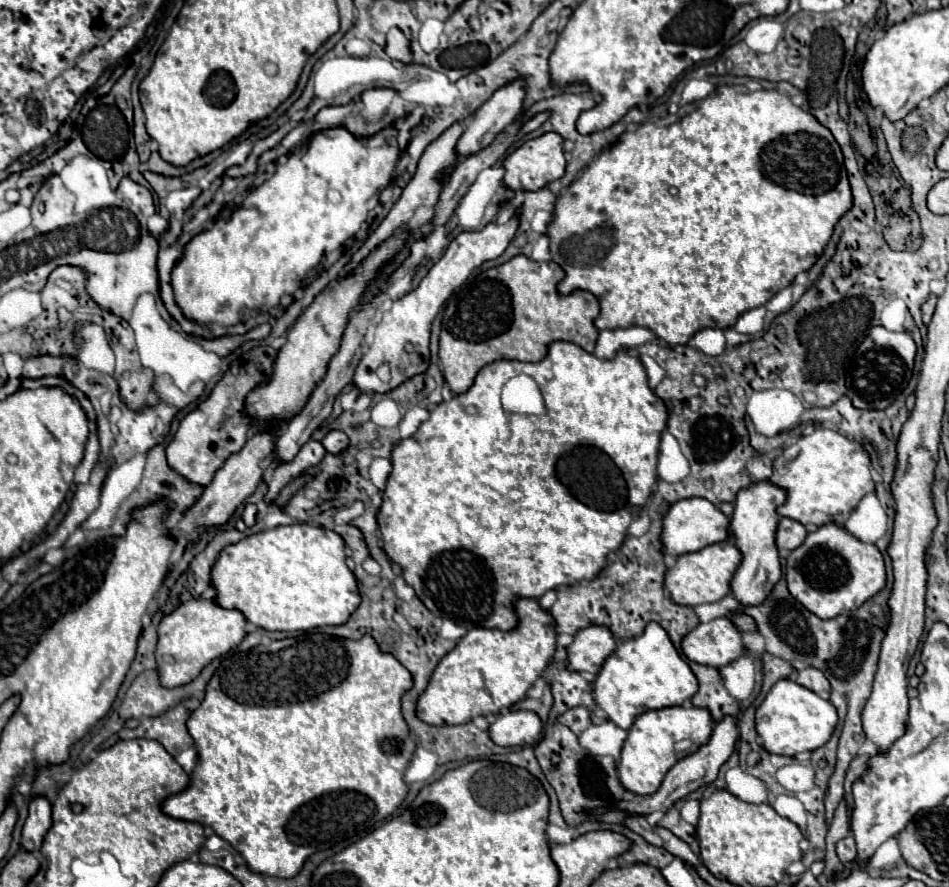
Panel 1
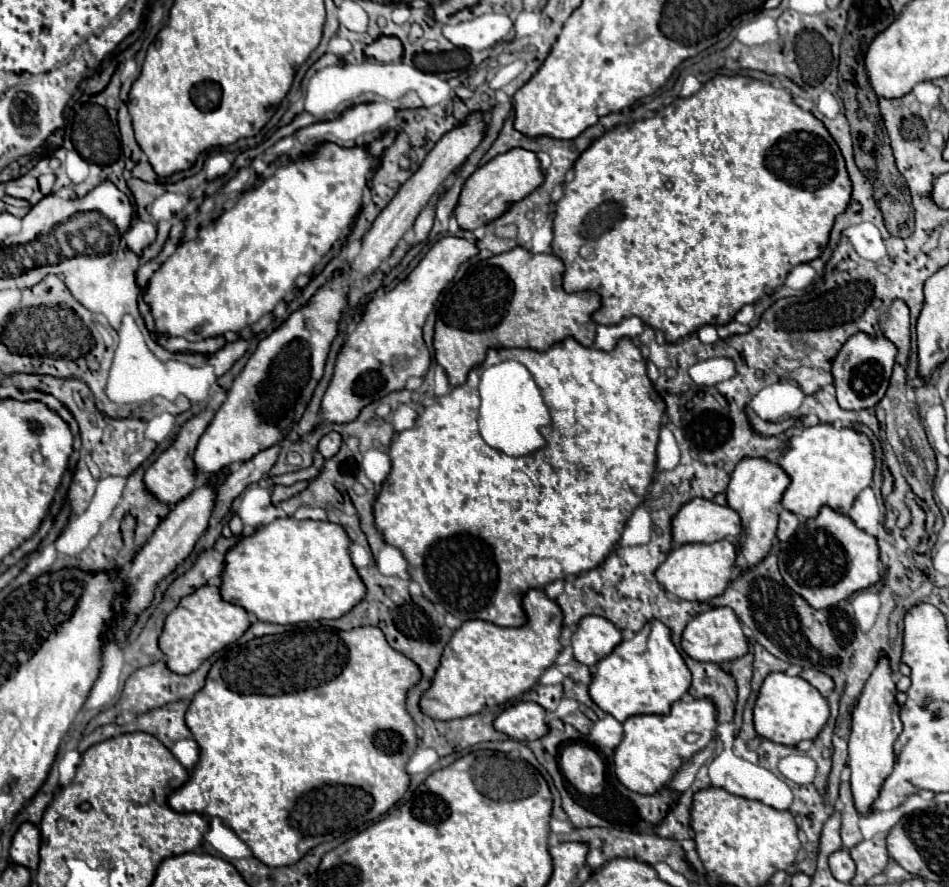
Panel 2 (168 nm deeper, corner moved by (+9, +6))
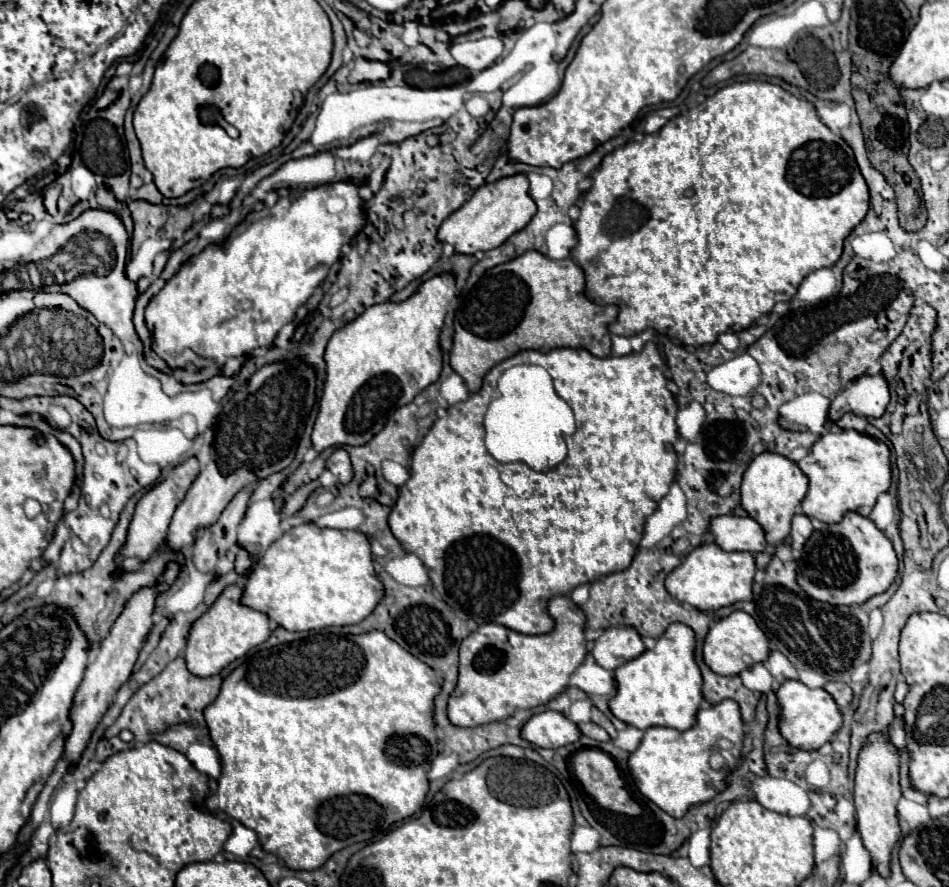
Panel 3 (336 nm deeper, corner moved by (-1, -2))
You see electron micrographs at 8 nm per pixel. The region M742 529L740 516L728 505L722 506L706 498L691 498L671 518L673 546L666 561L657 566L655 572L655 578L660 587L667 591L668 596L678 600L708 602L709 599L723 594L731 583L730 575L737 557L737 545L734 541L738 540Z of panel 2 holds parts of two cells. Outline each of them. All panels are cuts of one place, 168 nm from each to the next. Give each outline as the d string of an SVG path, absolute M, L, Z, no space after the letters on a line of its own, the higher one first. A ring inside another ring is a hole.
M691 498L671 518L673 546L738 540L741 518L732 508L706 498Z
M724 539L706 543L688 543L672 546L666 561L657 566L655 578L660 587L672 598L708 602L720 596L731 583L730 575L735 567L737 545L734 540Z

